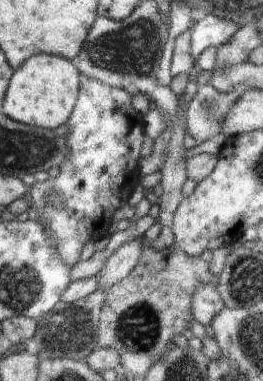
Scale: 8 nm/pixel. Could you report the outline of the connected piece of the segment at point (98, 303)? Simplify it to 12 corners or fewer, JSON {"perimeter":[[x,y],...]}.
{"perimeter":[[107,291],[37,319],[37,356],[82,361],[97,347]]}

